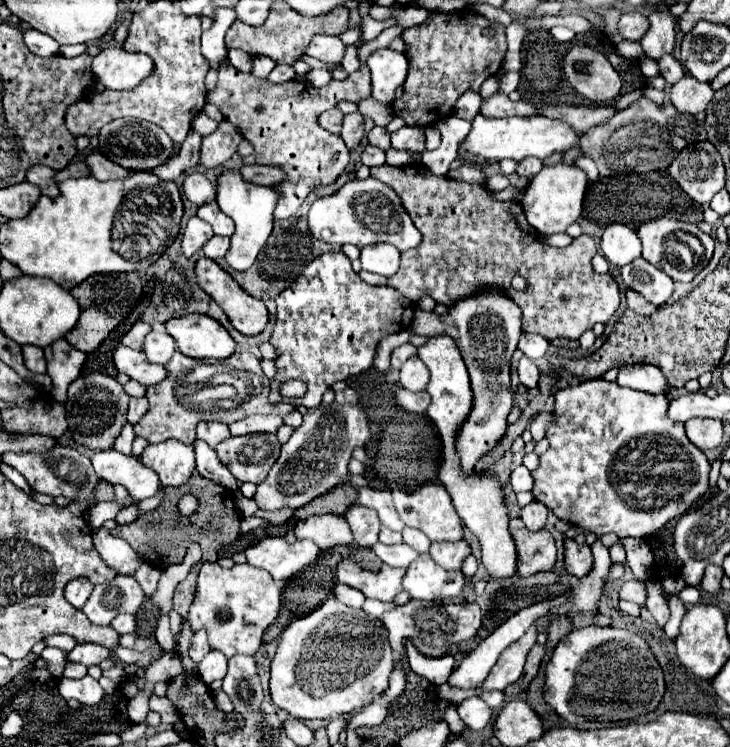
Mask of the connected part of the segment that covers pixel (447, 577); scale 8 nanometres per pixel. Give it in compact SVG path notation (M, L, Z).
M423 554L413 564L409 564L403 576L403 590L409 592L411 598L421 600L437 600L447 596L453 598L463 592L463 586L463 572L447 572L435 564L429 554Z

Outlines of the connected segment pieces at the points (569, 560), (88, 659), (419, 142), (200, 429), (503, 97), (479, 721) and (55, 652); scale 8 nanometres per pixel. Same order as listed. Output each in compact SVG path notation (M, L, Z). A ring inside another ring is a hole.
M565 540L565 568L573 576L585 576L591 570L591 548L587 544L577 544L575 540Z
M77 644L69 652L69 660L71 662L81 662L85 666L93 666L93 664L103 662L109 654L111 654L111 650L107 650L101 644Z
M403 126L401 130L391 134L391 146L395 150L409 150L409 152L423 152L425 150L425 130Z
M199 422L197 424L197 438L205 440L211 448L215 448L215 444L219 444L219 440L225 440L227 436L231 436L227 424L221 424L221 422Z
M495 92L489 98L483 100L481 106L481 114L483 116L491 116L491 118L507 118L507 116L531 116L535 110L535 106L519 100L519 102L511 102L507 94L503 92Z
M477 696L459 702L457 712L459 712L461 720L473 730L483 730L491 720L491 708Z
M45 648L41 652L41 658L47 662L47 670L59 678L61 672L65 670L65 664L67 664L67 652L63 652L61 648Z

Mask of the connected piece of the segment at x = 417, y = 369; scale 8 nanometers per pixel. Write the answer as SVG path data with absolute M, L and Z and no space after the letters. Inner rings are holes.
M411 356L399 370L401 387L407 388L411 392L421 392L427 388L427 382L429 382L427 366L417 356Z

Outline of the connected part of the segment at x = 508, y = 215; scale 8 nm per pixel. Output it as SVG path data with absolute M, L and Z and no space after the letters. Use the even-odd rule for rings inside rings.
M413 164L405 168L393 168L393 166L379 166L373 168L371 174L385 184L389 184L399 198L403 200L403 206L407 208L413 224L423 234L423 242L401 254L401 268L395 276L387 280L389 286L393 286L397 292L401 292L405 298L417 302L421 296L429 294L435 302L453 306L459 298L473 294L479 288L499 286L523 312L523 332L535 332L541 334L547 340L553 338L579 338L585 330L591 330L597 322L607 322L615 310L619 308L619 284L615 278L607 274L597 274L591 266L591 258L595 256L595 242L591 236L581 234L565 248L553 248L545 242L539 242L539 234L533 226L529 226L523 208L519 202L501 202L495 200L481 184L467 184L451 178L435 176L429 168L423 164ZM519 274L529 282L527 292L517 292L511 288L511 278Z

